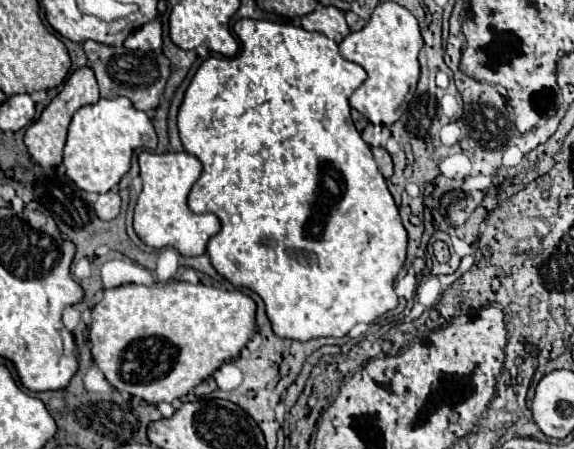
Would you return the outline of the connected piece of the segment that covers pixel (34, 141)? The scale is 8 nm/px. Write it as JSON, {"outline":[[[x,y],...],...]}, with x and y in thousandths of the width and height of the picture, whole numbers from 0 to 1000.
{"outline":[[[143,149],[143,154],[132,154],[111,198],[91,220],[91,229],[77,243],[77,252],[70,256],[66,269],[59,269],[45,301],[42,301],[42,314],[45,314],[45,327],[49,327],[49,341],[56,345],[56,354],[73,367],[73,372],[98,372],[108,363],[108,332],[111,332],[111,318],[115,318],[115,301],[118,301],[118,278],[125,269],[125,256],[146,238],[146,234],[157,234],[157,229],[167,229],[174,220],[174,207],[171,207],[171,185],[167,185],[167,171],[164,171],[164,158],[157,149]]]}

